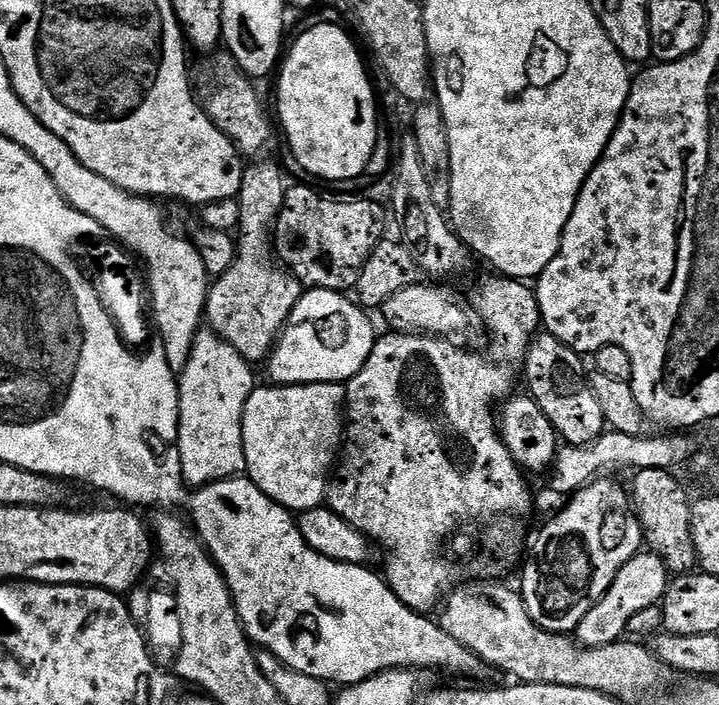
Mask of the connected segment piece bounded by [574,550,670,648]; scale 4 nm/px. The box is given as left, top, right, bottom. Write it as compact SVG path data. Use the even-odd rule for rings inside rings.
M651 550L637 552L630 562L626 562L626 566L622 566L622 570L618 570L610 590L606 590L590 614L582 618L574 633L575 639L585 648L601 648L617 643L627 633L628 623L634 614L642 614L642 610L655 608L663 601L669 583L670 573L662 558L658 558Z

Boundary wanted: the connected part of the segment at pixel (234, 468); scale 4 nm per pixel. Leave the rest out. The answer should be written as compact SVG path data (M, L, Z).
M211 329L197 333L191 357L178 378L178 442L183 478L189 487L201 488L246 470L241 422L245 404L256 387L251 368L249 361Z

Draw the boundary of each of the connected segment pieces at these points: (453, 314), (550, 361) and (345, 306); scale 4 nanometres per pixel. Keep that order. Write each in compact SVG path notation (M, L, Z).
M421 282L398 290L386 299L382 307L384 320L392 332L403 332L406 336L438 336L442 340L451 340L457 347L472 346L476 339L483 337L482 321L464 301L444 288L435 288L432 284Z
M540 334L529 344L522 365L522 380L528 383L527 395L531 396L534 402L538 402L538 406L542 406L542 414L546 414L546 418L550 418L557 436L565 445L586 446L592 444L606 431L604 415L598 406L598 398L594 398L592 393L589 373L587 371L584 373L584 364L580 360L583 360L581 353L575 352L573 348L562 342L558 342L558 338Z
M325 288L305 291L266 361L273 385L344 384L359 374L366 358L370 358L370 350L374 350L378 332L368 321L369 313L348 299L345 293Z

